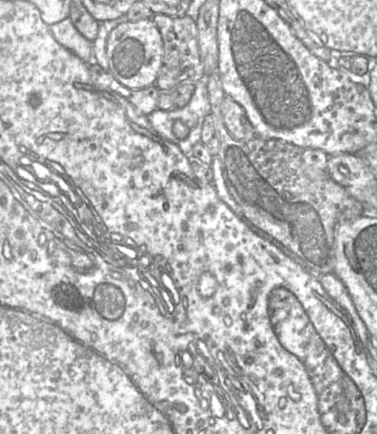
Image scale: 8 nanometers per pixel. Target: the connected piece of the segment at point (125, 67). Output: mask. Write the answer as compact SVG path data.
M152 19L121 23L110 32L106 43L106 53L108 70L121 84L131 89L153 86L164 54L162 36Z

